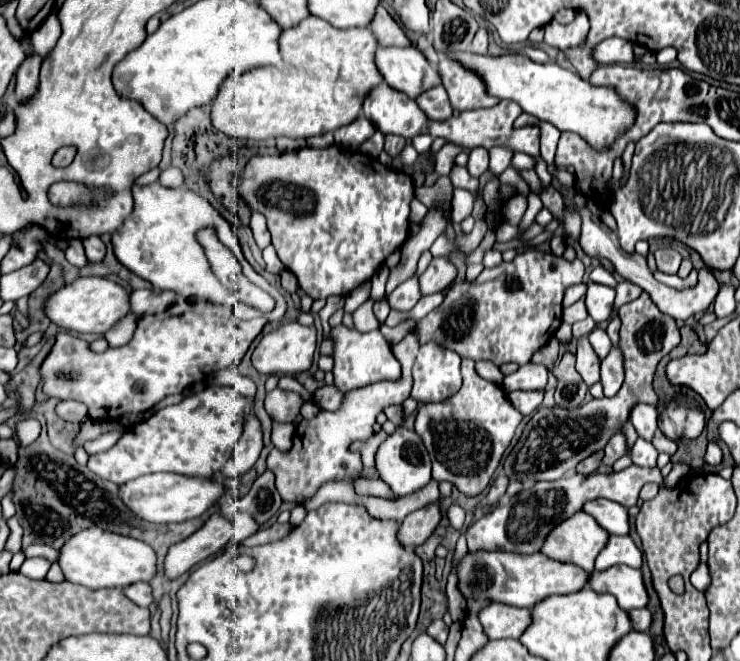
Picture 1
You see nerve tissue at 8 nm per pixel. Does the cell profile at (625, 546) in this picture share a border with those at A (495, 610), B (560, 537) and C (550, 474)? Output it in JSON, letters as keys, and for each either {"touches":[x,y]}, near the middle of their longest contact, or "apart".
{"A":"apart","B":{"touches":[600,551]},"C":"apart"}

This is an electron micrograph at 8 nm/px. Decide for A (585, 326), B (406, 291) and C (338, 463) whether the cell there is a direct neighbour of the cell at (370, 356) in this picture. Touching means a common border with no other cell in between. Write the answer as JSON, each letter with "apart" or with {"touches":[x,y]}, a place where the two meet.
{"A":"apart","B":"apart","C":{"touches":[383,381]}}

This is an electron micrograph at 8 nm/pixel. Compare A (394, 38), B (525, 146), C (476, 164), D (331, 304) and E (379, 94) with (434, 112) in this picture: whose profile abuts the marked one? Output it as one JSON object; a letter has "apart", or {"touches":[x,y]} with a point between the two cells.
{"A":"apart","B":{"touches":[441,120]},"C":"apart","D":"apart","E":{"touches":[422,110]}}

